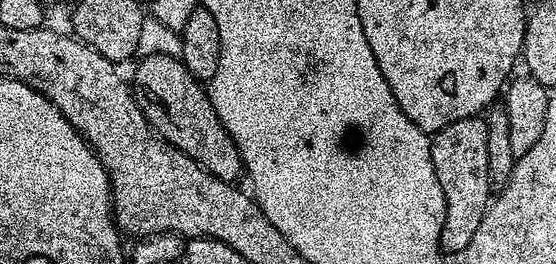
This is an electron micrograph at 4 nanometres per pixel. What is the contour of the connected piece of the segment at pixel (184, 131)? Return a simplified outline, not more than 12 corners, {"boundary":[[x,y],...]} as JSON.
{"boundary":[[177,55],[138,64],[154,133],[221,180],[244,167],[209,91]]}

